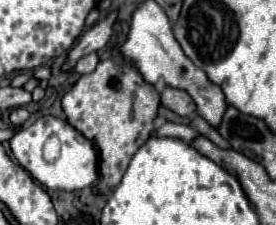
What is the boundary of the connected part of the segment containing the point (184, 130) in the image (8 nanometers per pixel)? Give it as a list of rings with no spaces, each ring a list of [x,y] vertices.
[[[163,125],[161,129],[157,129],[153,135],[159,135],[159,137],[179,137],[187,143],[191,143],[193,139],[199,137],[199,133],[187,125]]]

